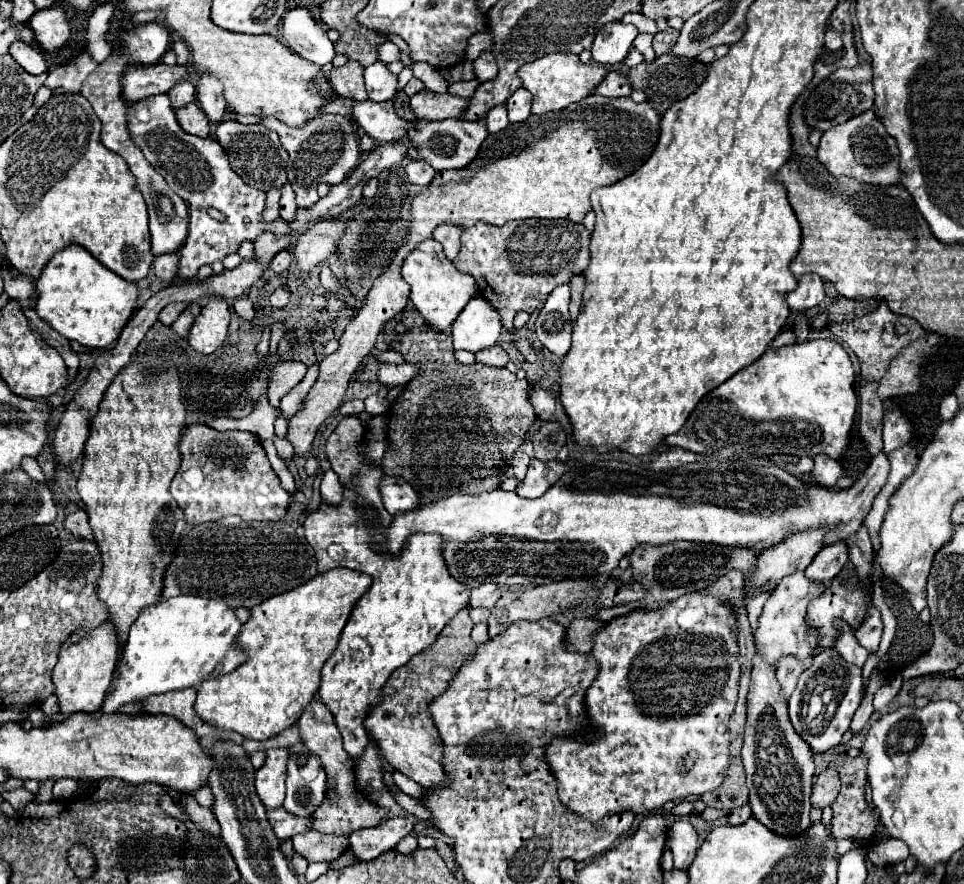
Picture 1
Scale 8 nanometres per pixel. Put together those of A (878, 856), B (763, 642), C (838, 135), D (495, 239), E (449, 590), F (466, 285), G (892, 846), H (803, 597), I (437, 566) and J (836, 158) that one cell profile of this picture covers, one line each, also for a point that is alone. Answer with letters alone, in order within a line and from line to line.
A G
B H
C J
D
E I
F

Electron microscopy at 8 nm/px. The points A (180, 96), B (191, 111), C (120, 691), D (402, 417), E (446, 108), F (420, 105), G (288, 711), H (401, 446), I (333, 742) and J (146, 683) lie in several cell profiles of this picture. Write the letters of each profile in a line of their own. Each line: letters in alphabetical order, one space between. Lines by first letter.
A
B
C J
D H
E F
G
I

